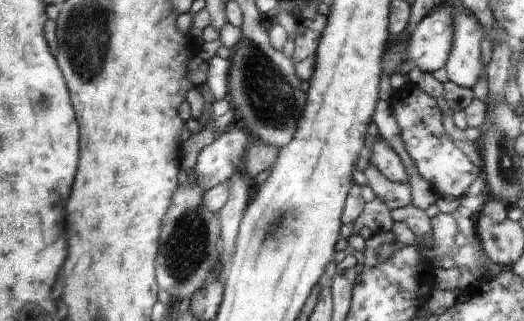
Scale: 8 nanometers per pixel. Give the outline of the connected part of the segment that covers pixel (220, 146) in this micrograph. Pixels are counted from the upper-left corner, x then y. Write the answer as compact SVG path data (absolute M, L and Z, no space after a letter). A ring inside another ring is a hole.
M232 126L232 129L228 128L214 142L202 148L195 165L198 174L196 183L202 188L211 189L224 184L236 170L241 170L248 138L242 129Z

